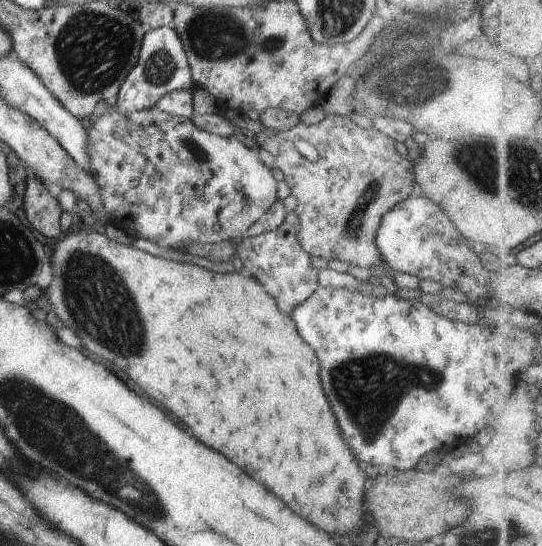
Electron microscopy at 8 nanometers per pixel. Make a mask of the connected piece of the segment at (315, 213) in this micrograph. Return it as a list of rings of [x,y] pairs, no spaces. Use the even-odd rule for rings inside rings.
[[[333,114],[326,115],[315,124],[305,125],[300,122],[287,131],[265,128],[255,136],[258,146],[273,155],[274,167],[281,169],[291,194],[297,198],[294,213],[299,219],[299,225],[302,225],[299,227],[301,247],[319,263],[339,259],[353,266],[379,269],[381,277],[376,282],[385,287],[387,294],[395,294],[400,287],[393,281],[392,269],[381,259],[375,237],[383,215],[396,203],[407,199],[417,187],[414,165],[397,152],[396,141],[374,127],[361,129],[353,121],[349,121],[349,117]]]

